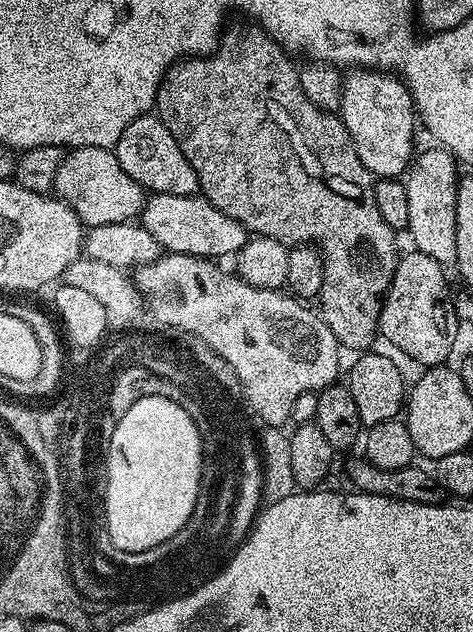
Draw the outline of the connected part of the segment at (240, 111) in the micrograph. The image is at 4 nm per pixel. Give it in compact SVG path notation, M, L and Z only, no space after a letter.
M249 25L250 27L234 27L225 32L219 38L217 47L205 57L187 57L167 69L166 76L158 87L158 98L156 100L156 114L158 119L176 137L176 145L180 145L180 153L188 157L188 165L198 178L198 189L203 199L206 199L220 213L232 217L251 236L263 235L272 241L280 241L287 249L300 247L303 245L313 245L318 254L322 256L324 265L324 279L322 288L316 300L320 308L320 314L328 329L336 337L339 348L346 347L353 353L366 353L371 350L374 338L379 338L378 322L382 312L382 301L386 298L386 290L394 276L394 270L400 258L400 250L394 244L396 233L384 222L384 217L380 217L380 209L376 209L376 197L374 196L374 183L368 169L356 157L356 149L346 132L346 126L342 124L341 118L337 114L321 111L308 97L304 97L304 89L298 84L299 68L293 67L286 58L287 52L282 48L272 36L267 35L261 27Z

